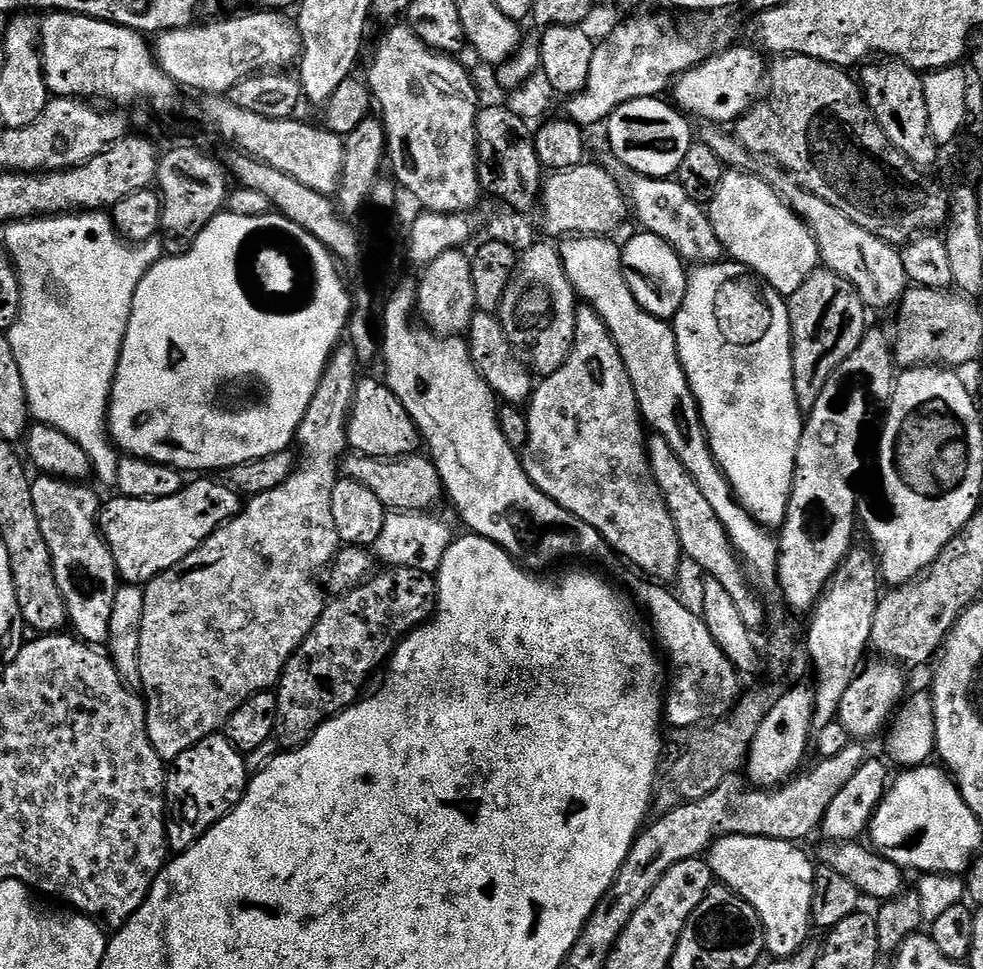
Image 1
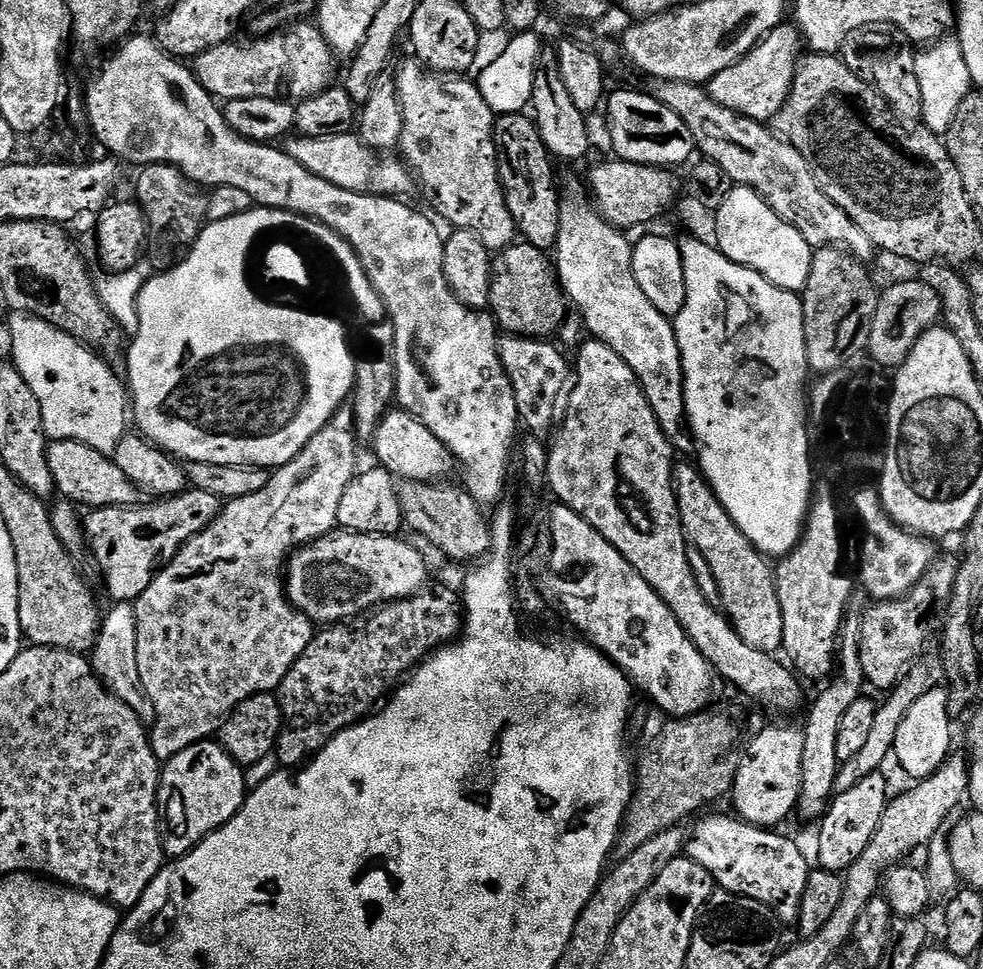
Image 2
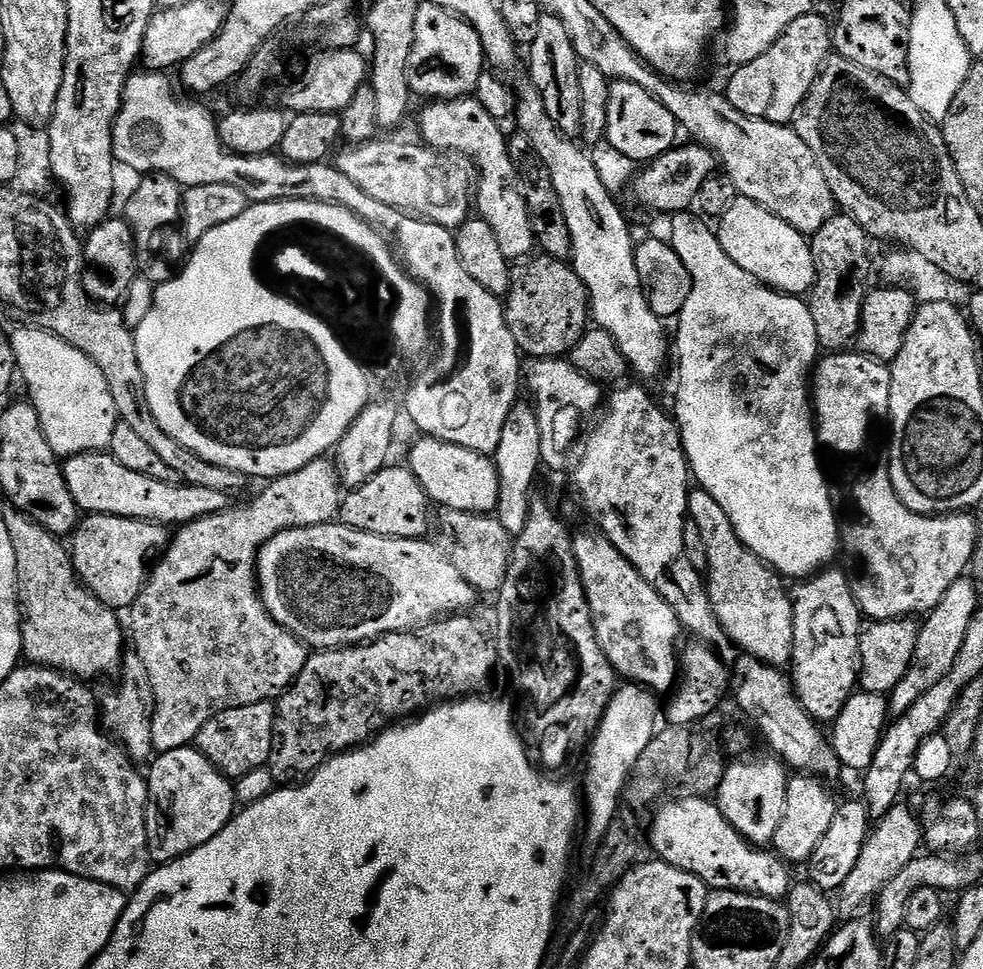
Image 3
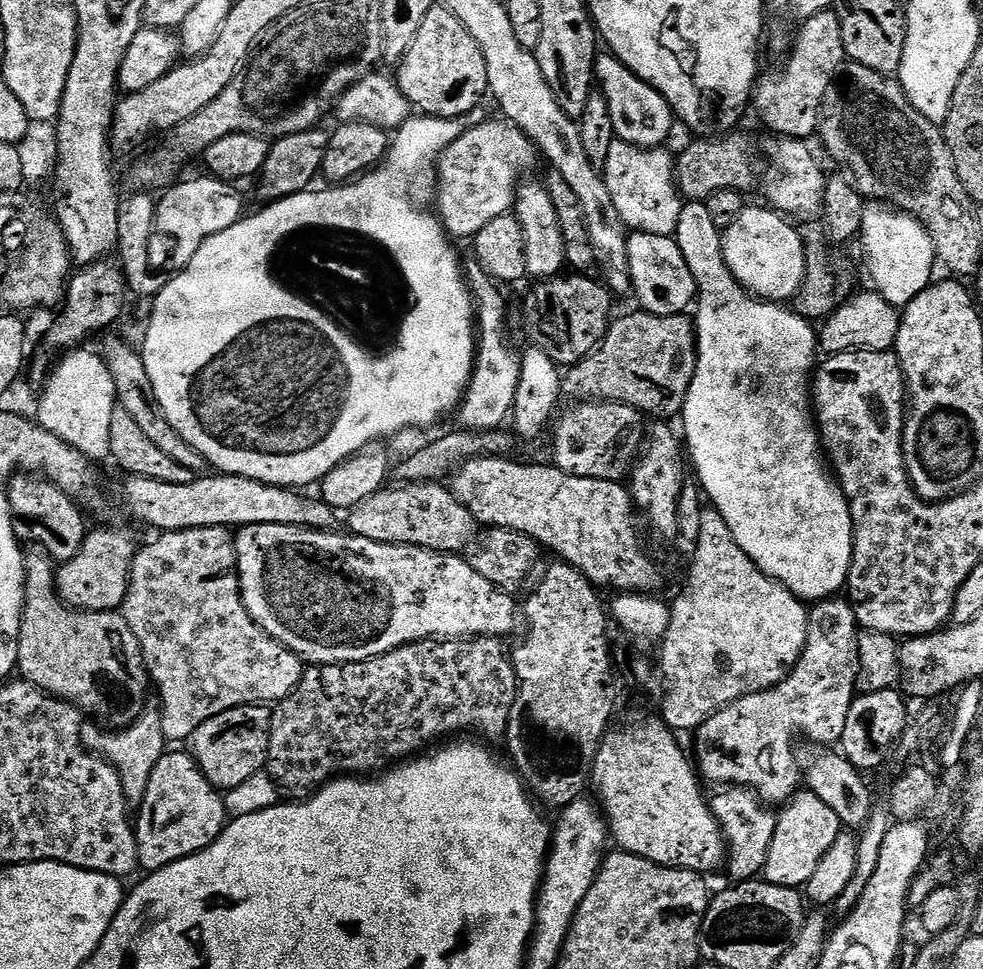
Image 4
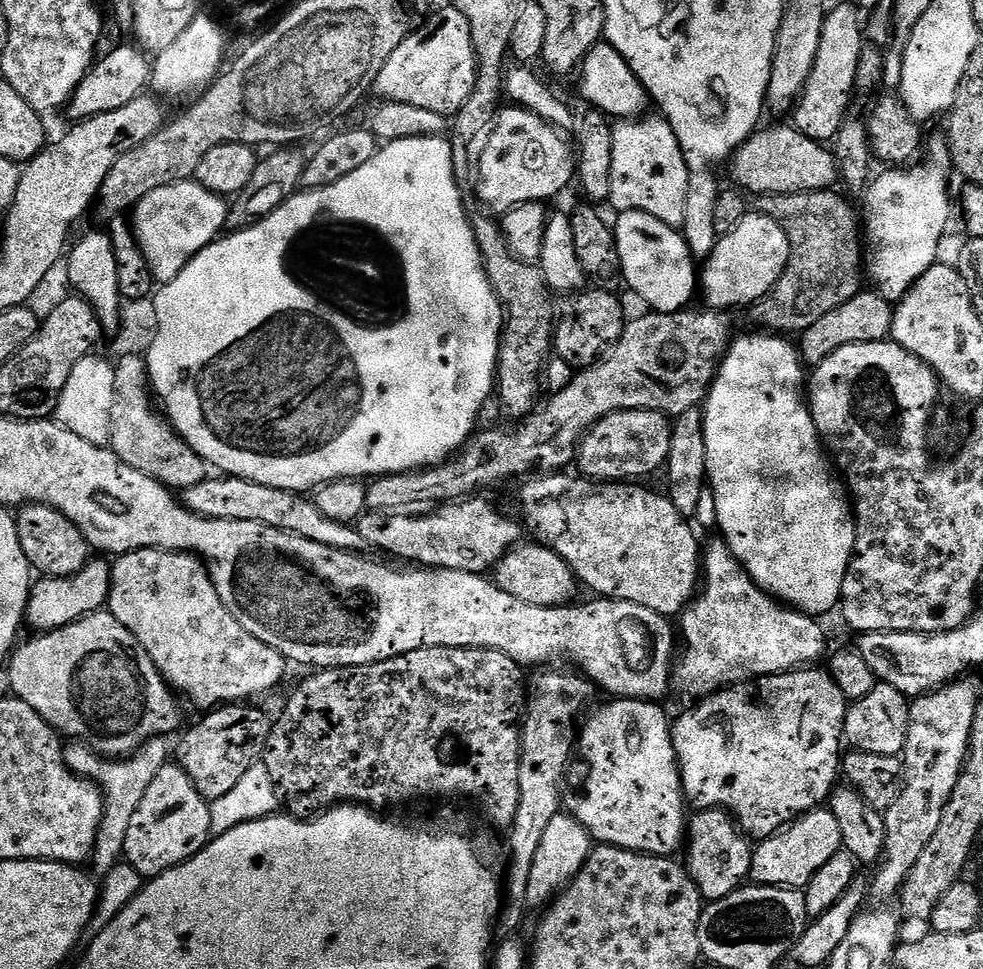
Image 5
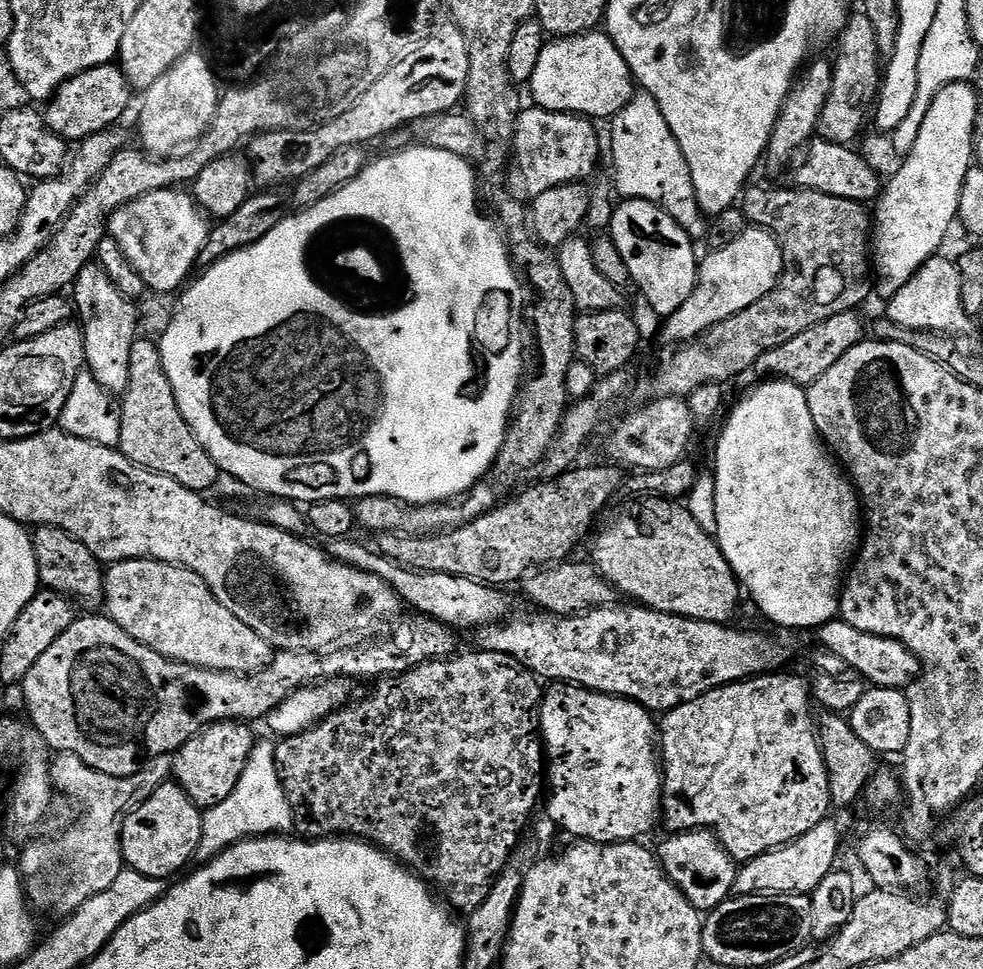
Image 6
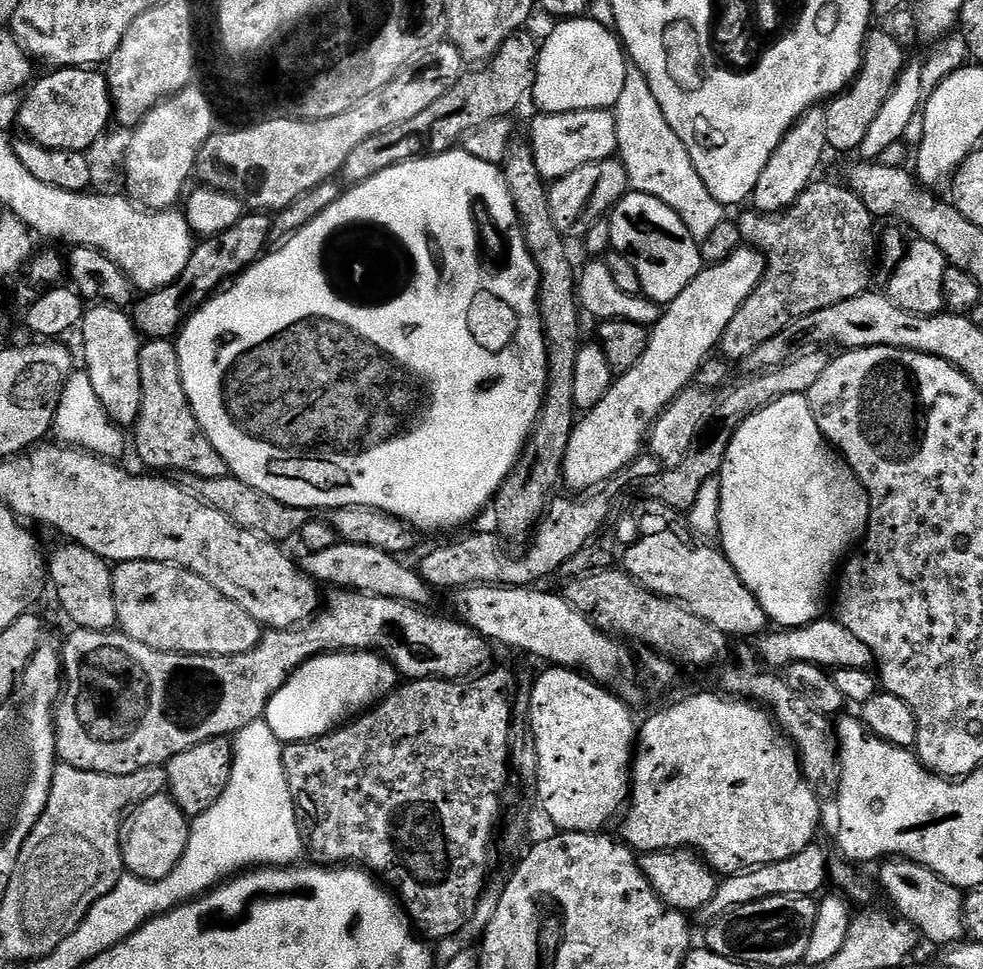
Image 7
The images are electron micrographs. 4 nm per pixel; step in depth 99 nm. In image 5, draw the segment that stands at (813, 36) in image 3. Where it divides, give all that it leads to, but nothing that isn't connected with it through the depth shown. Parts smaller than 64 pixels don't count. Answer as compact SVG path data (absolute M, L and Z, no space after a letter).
M840 4L824 17L822 42L818 42L818 58L814 70L804 87L804 93L796 101L794 126L806 138L821 142L835 141L838 130L844 126L844 118L853 107L852 96L856 92L858 62L866 43L861 13L851 4Z

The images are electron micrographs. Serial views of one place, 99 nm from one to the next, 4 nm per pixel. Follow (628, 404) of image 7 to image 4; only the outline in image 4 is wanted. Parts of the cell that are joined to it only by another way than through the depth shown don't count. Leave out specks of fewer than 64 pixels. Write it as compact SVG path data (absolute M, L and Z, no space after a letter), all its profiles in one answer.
M745 207L730 227L723 229L722 250L726 266L747 292L769 302L788 302L799 292L806 274L804 237L771 207Z

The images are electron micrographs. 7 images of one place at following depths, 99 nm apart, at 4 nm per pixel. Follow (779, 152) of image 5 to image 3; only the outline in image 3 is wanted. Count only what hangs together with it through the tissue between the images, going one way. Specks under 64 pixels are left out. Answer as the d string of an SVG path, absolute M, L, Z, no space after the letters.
M688 142L685 148L683 146L669 148L657 156L660 157L649 168L639 169L634 181L637 202L652 212L687 213L695 205L698 190L702 190L702 186L711 176L717 175L716 155L702 144Z

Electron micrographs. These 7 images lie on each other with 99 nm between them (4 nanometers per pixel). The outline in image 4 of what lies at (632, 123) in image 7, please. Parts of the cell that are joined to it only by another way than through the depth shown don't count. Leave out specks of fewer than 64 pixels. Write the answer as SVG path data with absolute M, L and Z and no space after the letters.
M616 139L614 146L610 146L610 158L602 165L602 175L625 229L675 237L685 201L676 187L676 156L673 153L668 153L664 146L641 146Z

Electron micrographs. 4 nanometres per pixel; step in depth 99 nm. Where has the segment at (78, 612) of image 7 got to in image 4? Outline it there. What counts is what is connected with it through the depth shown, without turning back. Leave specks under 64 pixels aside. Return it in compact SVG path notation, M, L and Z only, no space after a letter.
M17 474L7 481L6 491L17 540L29 540L32 546L45 552L54 562L73 560L78 550L82 550L86 535L85 513L81 505L68 497L61 488L39 474Z

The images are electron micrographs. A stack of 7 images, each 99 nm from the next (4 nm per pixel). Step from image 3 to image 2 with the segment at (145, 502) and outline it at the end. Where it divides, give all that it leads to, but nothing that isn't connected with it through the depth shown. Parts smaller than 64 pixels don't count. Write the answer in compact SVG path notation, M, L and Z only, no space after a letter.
M53 440L46 450L46 462L50 462L50 474L54 474L56 492L81 509L131 508L133 504L141 503L140 488L118 470L112 457L94 450L94 446L73 440Z

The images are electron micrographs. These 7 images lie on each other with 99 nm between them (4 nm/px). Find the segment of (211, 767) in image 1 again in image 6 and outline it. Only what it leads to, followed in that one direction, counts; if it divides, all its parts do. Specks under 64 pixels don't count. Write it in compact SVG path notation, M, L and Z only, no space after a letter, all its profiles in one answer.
M160 784L158 790L146 798L146 802L124 817L120 845L125 865L138 870L138 874L146 874L146 878L168 882L179 877L185 871L183 868L192 859L197 859L202 842L203 821L204 812L189 798L186 790L182 790L180 784Z

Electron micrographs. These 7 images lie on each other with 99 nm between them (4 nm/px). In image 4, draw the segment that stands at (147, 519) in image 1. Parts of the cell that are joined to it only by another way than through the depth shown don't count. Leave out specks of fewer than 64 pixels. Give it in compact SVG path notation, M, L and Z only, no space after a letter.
M116 528L89 531L76 557L63 561L55 569L54 583L60 601L81 612L114 612L123 609L137 551L138 544L132 541L128 532L119 532Z

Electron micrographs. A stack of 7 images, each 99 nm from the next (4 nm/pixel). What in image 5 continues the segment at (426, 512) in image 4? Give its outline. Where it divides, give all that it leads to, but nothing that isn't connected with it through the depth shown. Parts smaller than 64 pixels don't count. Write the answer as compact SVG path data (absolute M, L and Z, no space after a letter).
M465 498L439 505L431 514L385 514L365 511L358 520L358 527L369 549L377 548L380 552L389 552L400 559L397 561L421 568L445 568L459 572L488 574L511 548L521 543L522 524L519 519L516 520L511 520L506 513L499 512L494 505L487 504L484 498Z

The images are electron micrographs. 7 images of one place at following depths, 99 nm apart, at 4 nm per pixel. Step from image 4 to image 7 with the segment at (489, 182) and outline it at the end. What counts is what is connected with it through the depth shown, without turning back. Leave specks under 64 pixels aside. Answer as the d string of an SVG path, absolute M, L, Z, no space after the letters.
M603 108L536 114L532 120L532 157L538 166L538 174L542 174L546 182L560 180L566 174L578 170L578 166L613 159L617 155L617 146L616 117Z

